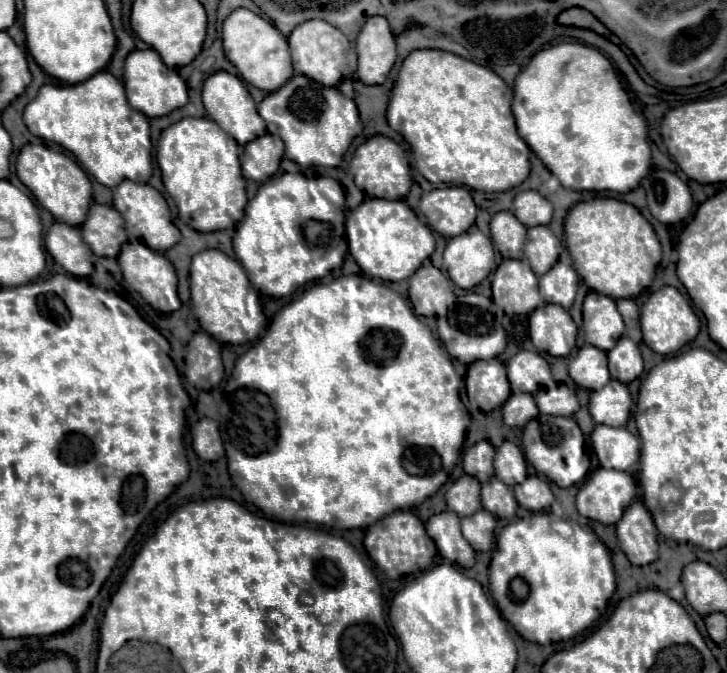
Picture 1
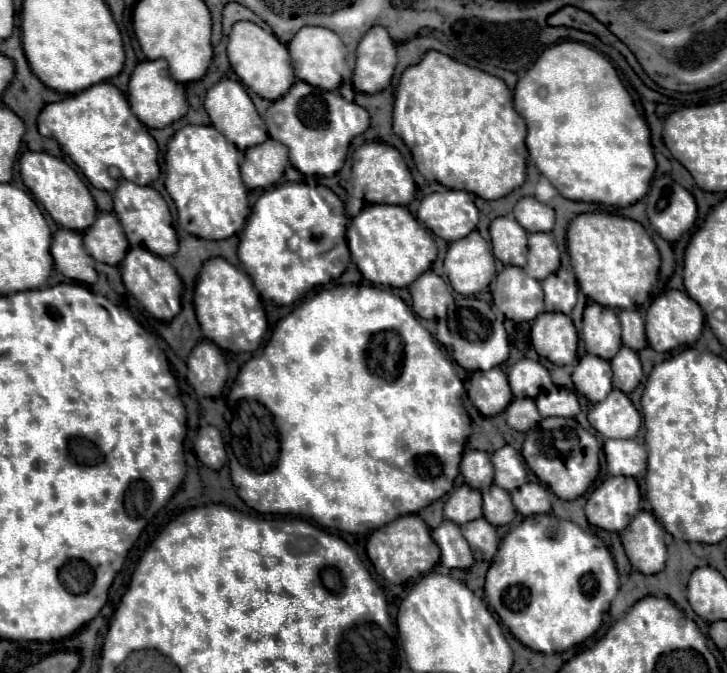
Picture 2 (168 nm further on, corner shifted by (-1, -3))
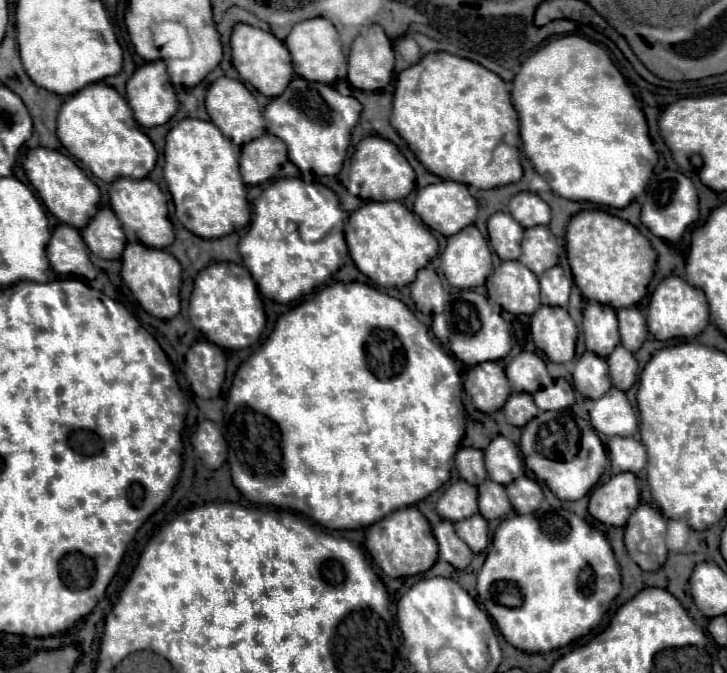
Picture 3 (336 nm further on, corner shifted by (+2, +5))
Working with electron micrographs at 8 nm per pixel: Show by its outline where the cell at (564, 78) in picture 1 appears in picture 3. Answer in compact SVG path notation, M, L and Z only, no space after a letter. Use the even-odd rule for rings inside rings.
M565 35L549 41L521 65L521 71L513 79L511 99L519 113L523 153L557 195L619 209L645 191L657 163L647 121L623 75L599 45L579 35Z

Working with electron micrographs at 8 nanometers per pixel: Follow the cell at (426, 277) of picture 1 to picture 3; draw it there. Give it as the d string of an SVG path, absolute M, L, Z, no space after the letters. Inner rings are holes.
M429 267L419 269L417 279L411 283L411 297L419 311L441 313L445 305L445 291L439 275Z

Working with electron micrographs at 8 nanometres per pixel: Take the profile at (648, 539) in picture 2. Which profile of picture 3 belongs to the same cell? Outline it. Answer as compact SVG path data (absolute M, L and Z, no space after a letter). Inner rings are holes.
M641 503L625 525L625 547L629 557L645 571L659 571L667 559L667 521L659 509Z

